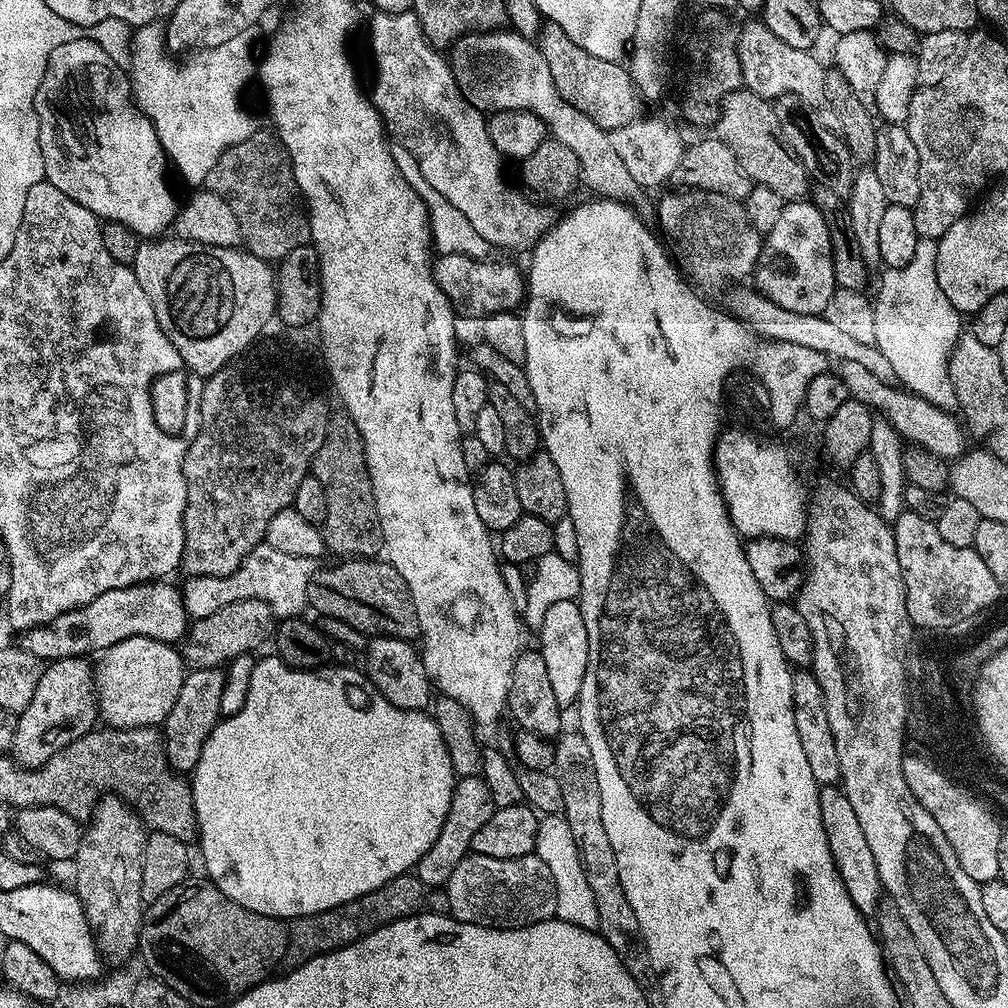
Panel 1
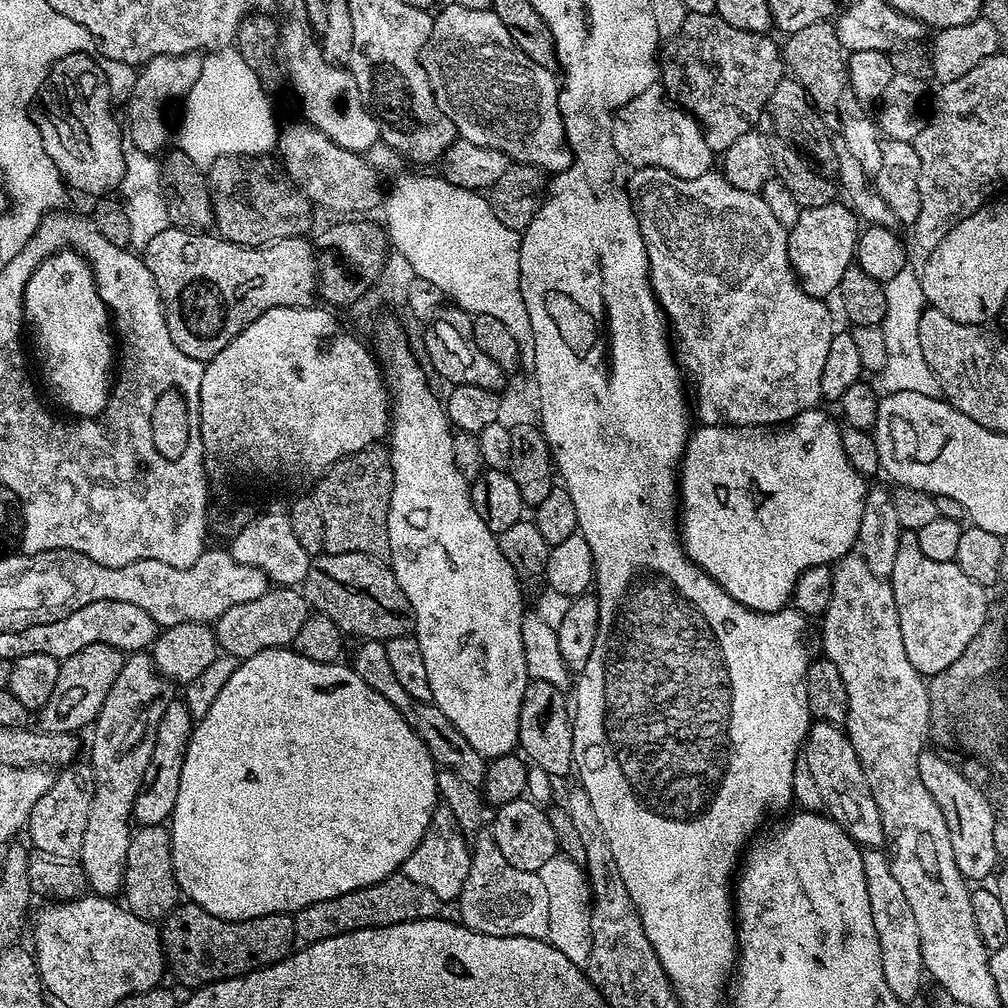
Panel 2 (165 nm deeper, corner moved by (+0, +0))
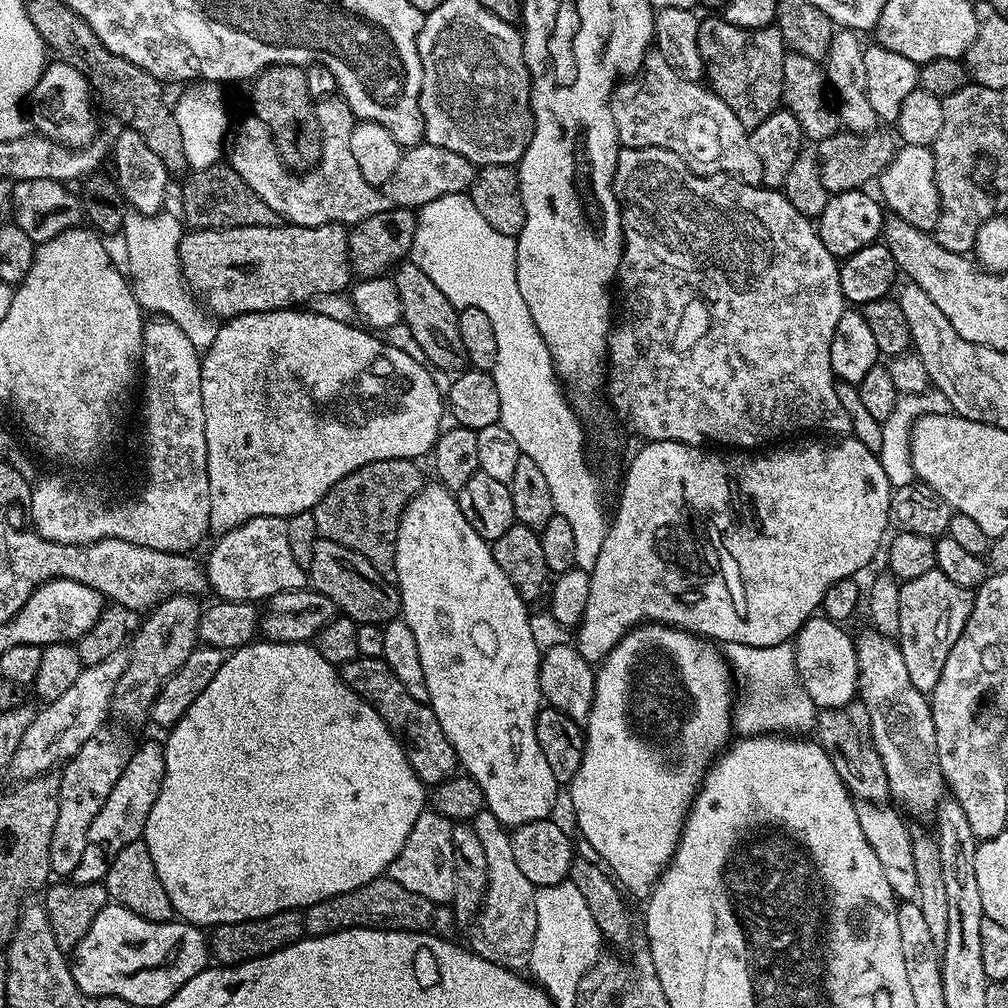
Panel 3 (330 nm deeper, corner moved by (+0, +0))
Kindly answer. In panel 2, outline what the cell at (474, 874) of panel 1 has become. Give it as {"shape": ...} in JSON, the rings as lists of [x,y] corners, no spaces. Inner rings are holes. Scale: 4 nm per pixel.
{"shape":[[[488,830],[476,833],[470,844],[470,851],[470,870],[458,897],[464,927],[491,936],[545,939],[550,930],[550,898],[546,895],[546,886],[542,886],[539,872],[527,872],[518,870],[518,866],[510,866],[510,862],[502,858],[502,850],[498,850],[491,831]]]}

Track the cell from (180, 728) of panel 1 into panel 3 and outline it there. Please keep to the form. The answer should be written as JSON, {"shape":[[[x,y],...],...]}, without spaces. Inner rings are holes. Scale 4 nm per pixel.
{"shape":[[[148,740],[137,747],[132,756],[124,764],[118,782],[114,782],[114,790],[110,790],[110,798],[94,814],[94,822],[90,822],[90,830],[86,830],[86,850],[82,850],[82,862],[74,866],[70,880],[73,884],[99,884],[110,870],[110,862],[118,855],[118,850],[130,842],[141,839],[146,826],[146,818],[154,806],[160,793],[164,777],[163,743]]]}

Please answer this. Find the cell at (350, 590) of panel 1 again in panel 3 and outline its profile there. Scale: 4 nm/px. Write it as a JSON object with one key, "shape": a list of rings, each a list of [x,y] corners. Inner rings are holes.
{"shape":[[[317,539],[314,546],[314,558],[310,558],[310,566],[306,569],[311,587],[315,591],[326,594],[330,602],[343,615],[355,620],[357,624],[379,624],[381,626],[401,615],[400,593],[395,583],[389,582],[385,576],[378,574],[362,554],[342,546],[338,542]]]}

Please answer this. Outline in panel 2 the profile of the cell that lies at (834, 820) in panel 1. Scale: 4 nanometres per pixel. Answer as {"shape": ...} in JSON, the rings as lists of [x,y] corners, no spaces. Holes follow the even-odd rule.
{"shape":[[[880,850],[864,852],[864,869],[866,870],[866,890],[870,893],[870,914],[874,914],[874,930],[878,930],[878,944],[882,954],[882,972],[886,986],[898,998],[901,1005],[908,1006],[920,996],[920,987],[926,981],[926,969],[922,958],[922,942],[918,934],[918,922],[902,886],[894,879],[889,857]]]}

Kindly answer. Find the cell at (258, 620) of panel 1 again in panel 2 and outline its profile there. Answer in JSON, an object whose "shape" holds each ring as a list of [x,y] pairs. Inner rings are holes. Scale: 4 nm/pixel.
{"shape":[[[276,586],[254,602],[230,606],[214,621],[216,642],[221,653],[236,657],[237,661],[250,658],[267,648],[287,648],[295,641],[302,622],[310,614],[304,593],[296,586]]]}

